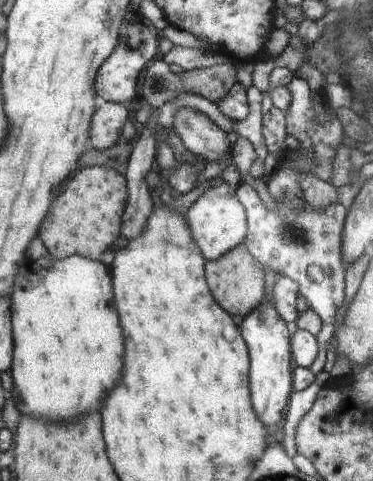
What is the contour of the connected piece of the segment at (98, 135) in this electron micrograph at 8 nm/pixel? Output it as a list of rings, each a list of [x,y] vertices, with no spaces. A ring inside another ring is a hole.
[[[98,100],[96,121],[92,123],[92,145],[96,149],[109,149],[122,140],[122,129],[128,121],[124,105]]]

